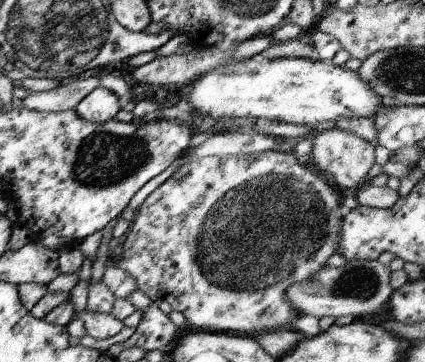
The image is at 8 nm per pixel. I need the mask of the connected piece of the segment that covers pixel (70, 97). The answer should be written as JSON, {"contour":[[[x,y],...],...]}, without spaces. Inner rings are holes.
{"contour":[[[84,73],[78,79],[70,79],[52,91],[28,91],[28,97],[22,99],[22,107],[36,113],[64,113],[74,111],[74,107],[94,89],[100,89],[98,75]]]}

